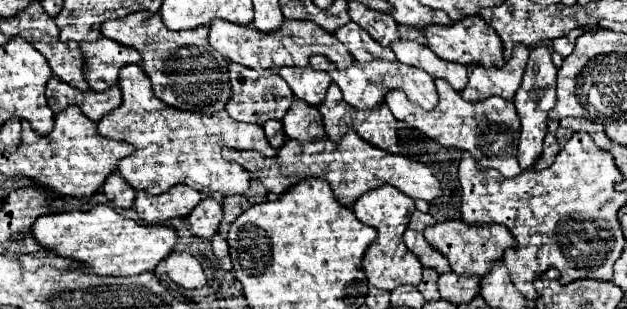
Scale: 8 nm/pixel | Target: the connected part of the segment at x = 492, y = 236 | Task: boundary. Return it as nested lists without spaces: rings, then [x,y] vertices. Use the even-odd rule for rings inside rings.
[[[449,220],[425,228],[423,234],[425,240],[449,260],[451,270],[463,276],[479,276],[479,278],[485,276],[485,272],[489,272],[489,268],[503,258],[507,248],[517,248],[517,242],[513,240],[511,232],[501,224],[477,228],[477,226],[467,226],[463,220]]]

